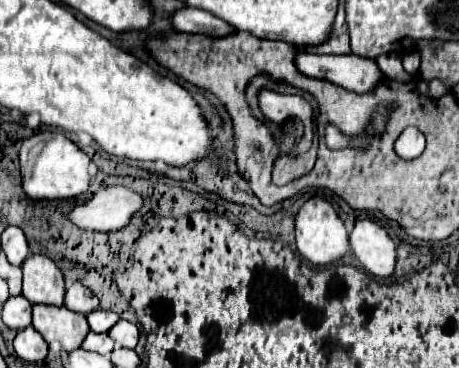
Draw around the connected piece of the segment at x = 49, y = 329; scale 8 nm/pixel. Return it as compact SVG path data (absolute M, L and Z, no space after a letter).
M34 306L32 326L44 336L48 344L58 342L64 352L78 350L90 332L86 316L66 310L64 306Z

